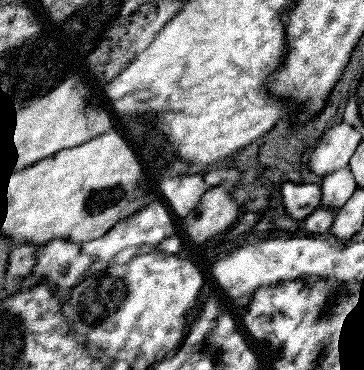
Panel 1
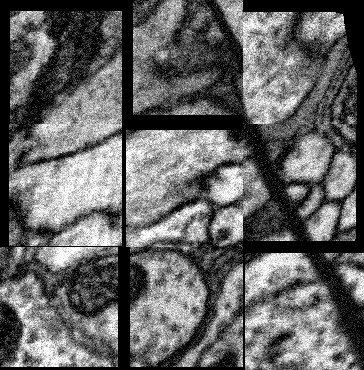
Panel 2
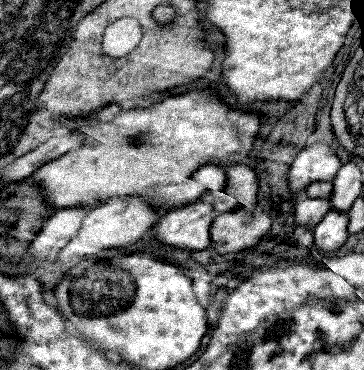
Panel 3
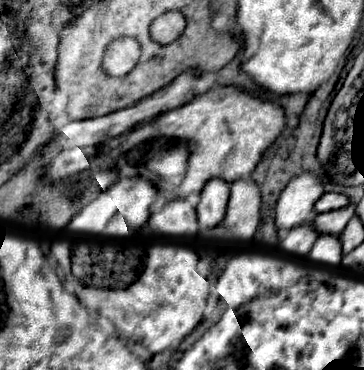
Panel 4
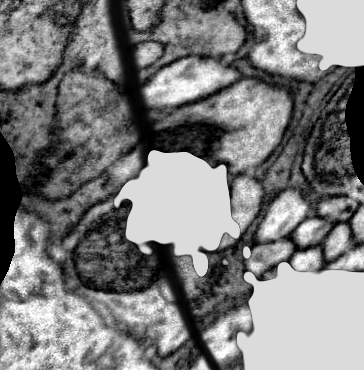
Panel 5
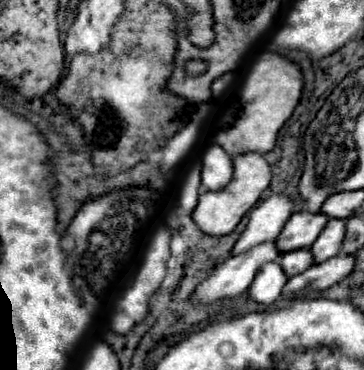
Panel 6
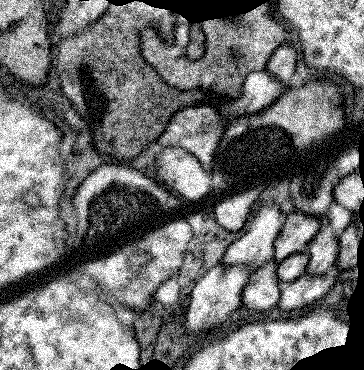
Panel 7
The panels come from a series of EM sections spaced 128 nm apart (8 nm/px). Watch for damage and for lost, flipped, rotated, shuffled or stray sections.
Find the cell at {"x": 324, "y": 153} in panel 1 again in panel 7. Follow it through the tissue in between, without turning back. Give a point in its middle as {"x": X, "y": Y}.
{"x": 257, "y": 249}

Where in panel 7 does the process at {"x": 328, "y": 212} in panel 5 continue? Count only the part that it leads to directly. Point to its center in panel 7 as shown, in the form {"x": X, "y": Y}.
{"x": 354, "y": 194}

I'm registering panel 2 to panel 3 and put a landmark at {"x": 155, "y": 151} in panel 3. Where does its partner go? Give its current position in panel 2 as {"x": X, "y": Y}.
{"x": 191, "y": 153}

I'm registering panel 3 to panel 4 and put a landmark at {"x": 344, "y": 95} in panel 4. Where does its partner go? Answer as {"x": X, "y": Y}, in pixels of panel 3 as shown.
{"x": 344, "y": 85}

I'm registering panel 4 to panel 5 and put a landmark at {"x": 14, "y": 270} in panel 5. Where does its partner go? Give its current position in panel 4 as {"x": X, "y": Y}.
{"x": 12, "y": 255}

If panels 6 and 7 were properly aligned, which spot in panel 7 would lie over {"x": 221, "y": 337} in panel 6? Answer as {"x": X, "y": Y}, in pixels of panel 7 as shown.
{"x": 228, "y": 328}

